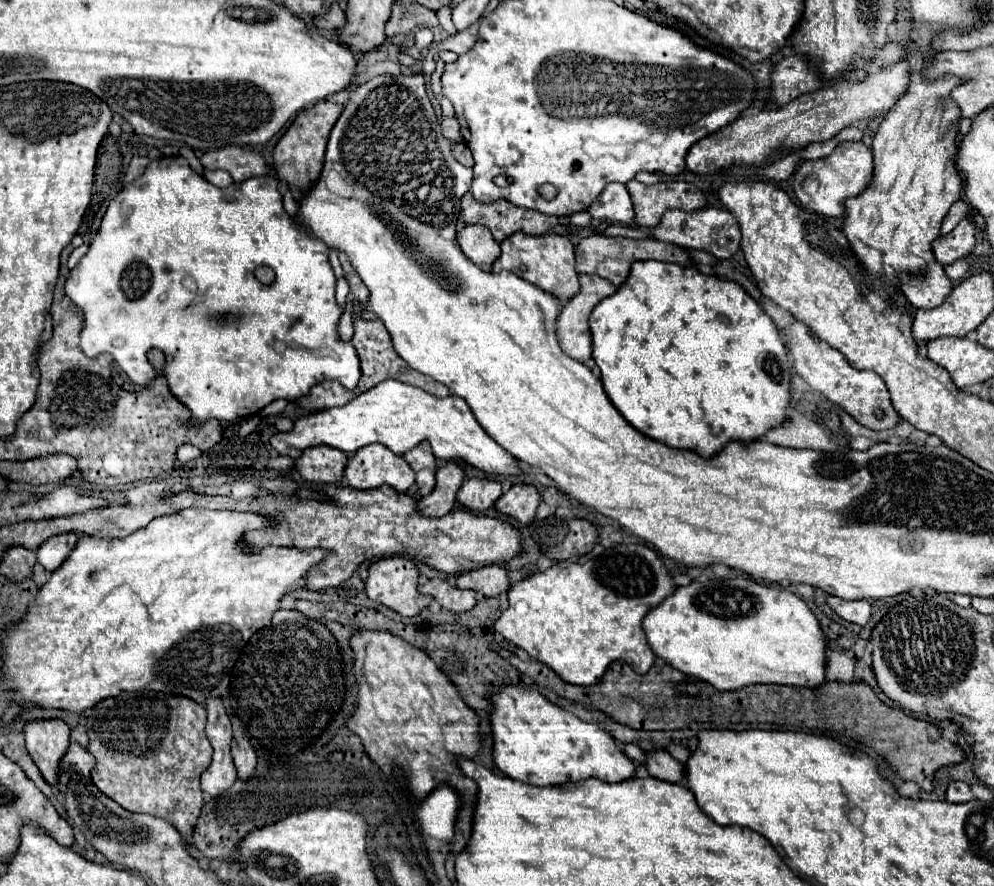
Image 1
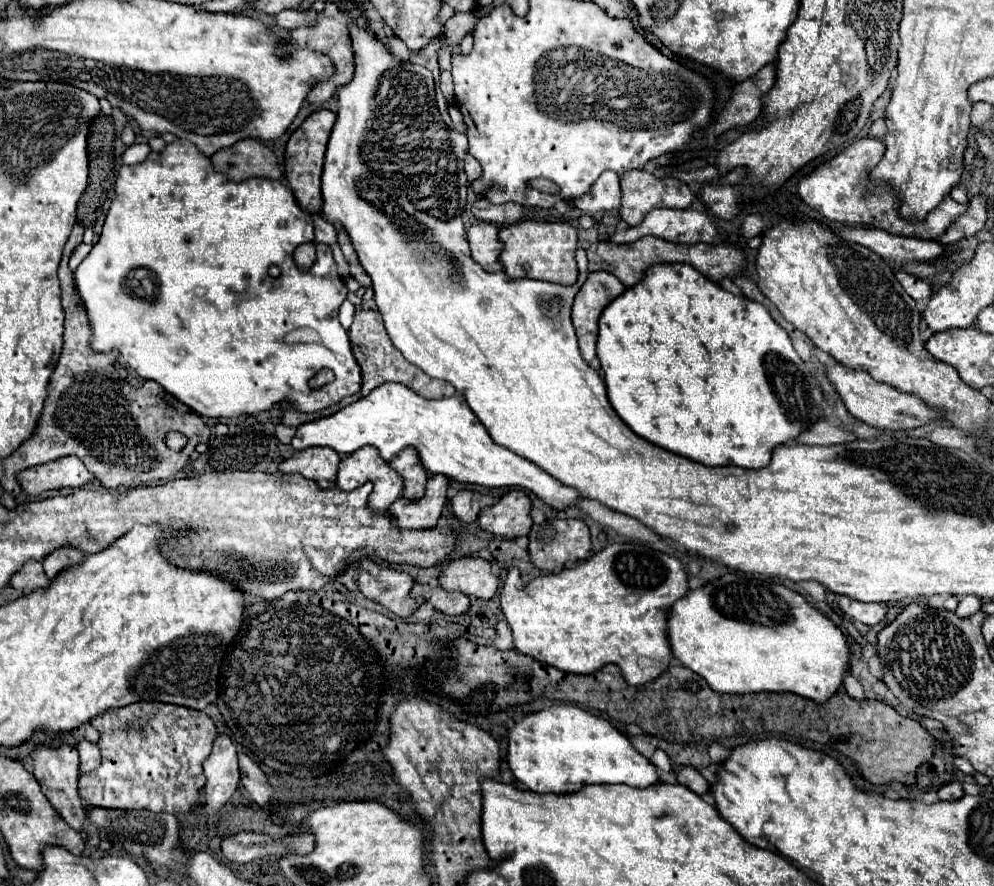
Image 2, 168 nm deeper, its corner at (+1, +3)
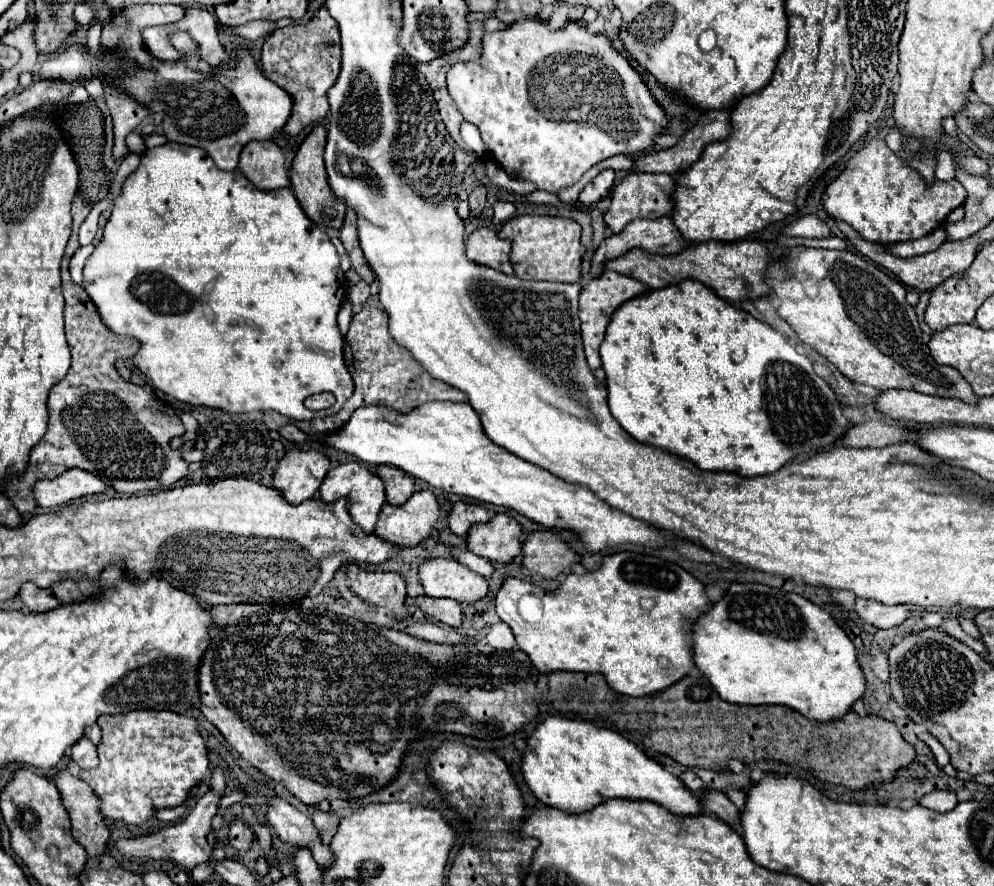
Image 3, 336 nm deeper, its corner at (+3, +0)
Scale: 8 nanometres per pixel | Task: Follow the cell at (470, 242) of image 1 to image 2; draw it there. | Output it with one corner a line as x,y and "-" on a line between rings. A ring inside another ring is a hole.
476,222
466,230
472,258
488,272
502,270
498,256
502,252
502,242
498,240
498,226
488,222

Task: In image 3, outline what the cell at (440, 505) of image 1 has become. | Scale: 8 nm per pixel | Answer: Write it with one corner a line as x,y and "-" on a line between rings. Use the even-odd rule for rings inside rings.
418,491
400,507
386,503
378,515
374,533
392,545
416,547
430,535
438,515
438,501
432,491

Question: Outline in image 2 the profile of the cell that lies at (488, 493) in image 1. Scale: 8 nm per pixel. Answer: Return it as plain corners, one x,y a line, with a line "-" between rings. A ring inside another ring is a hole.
460,490
452,500
452,510
462,522
472,522
478,518
478,512
484,506
490,506
494,502
494,496
488,492
476,492
476,490

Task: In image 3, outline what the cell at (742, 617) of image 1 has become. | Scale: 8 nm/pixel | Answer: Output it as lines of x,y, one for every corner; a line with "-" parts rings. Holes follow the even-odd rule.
730,585
726,597
718,603
712,605
712,609
702,615
702,619
694,625
694,661
696,667
706,673
708,681
714,685
714,689
718,691
718,695
728,701
728,703
738,703
738,705
784,705
790,707
794,711
798,711
800,715
812,719
812,721
832,721
832,719
842,719
852,705
862,699
864,691
866,691
866,677
862,673
862,667
858,665
856,659
856,649
854,643
850,641
850,637
836,625
836,621
830,617
830,613
826,613
822,607
810,603
808,599
794,595
794,593
786,593
782,589
774,589
774,587
766,587
766,585

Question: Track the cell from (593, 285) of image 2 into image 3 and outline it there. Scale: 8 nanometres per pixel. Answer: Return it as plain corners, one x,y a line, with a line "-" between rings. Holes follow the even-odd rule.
604,271
598,279
592,279
586,289
580,293
580,321
582,321
582,341
584,341
584,351
586,351
586,359
588,359
588,365
592,371
596,371
602,361
600,361
600,345
604,341
604,335
606,335
606,327
610,323
610,317
612,313
622,305
626,303
628,299
632,297
638,297
642,293
650,291
648,285
642,285
640,281
632,279
632,277
626,277
626,275
620,275
616,271

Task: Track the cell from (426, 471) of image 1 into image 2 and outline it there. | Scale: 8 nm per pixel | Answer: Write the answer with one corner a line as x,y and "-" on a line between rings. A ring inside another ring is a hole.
404,448
400,454
396,454
390,460
390,466
404,478
404,498
418,500
426,492
428,474
426,468
422,468
422,460
418,460
418,454
414,448

